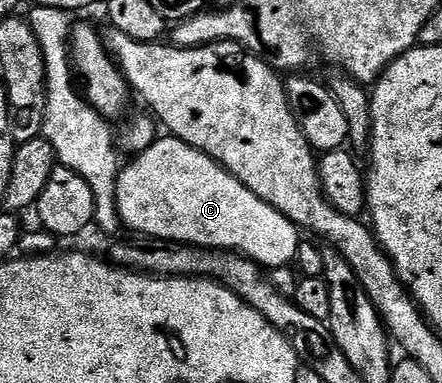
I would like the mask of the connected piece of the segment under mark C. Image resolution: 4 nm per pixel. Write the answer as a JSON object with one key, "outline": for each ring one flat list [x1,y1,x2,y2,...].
{"outline":[[165,134,146,152,136,153,130,160,133,161,117,173,117,209,122,225,138,232,138,237,235,252,265,270,284,268,296,261,297,248,302,242,297,225,263,202,263,198,251,194,239,178,230,174,218,160,195,150,195,146,183,142,178,136]]}

